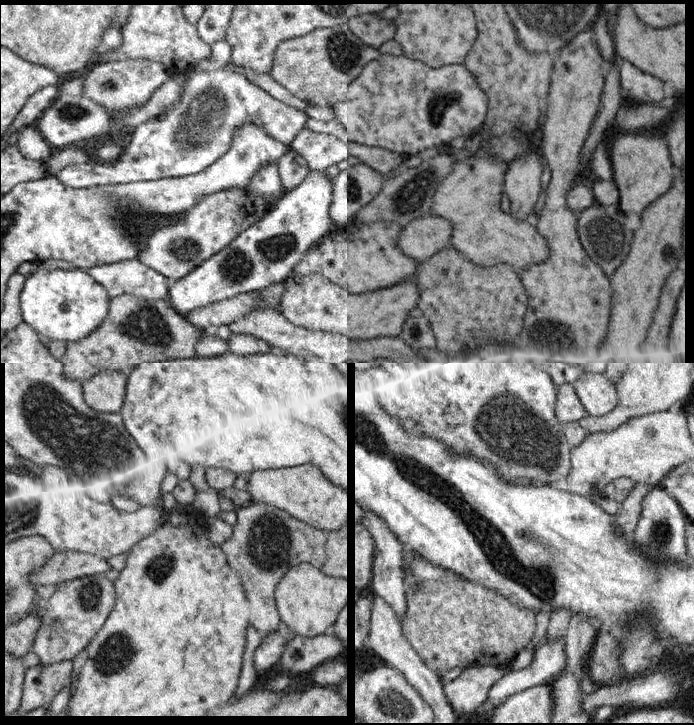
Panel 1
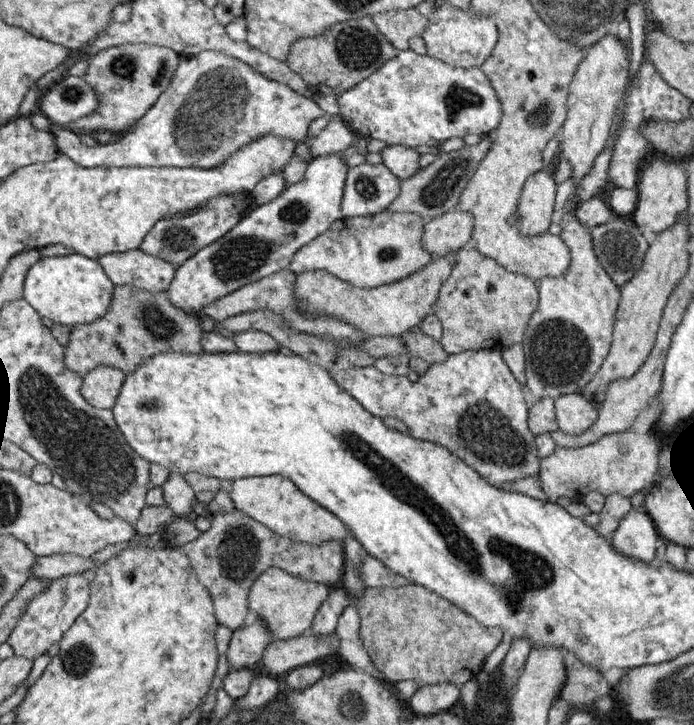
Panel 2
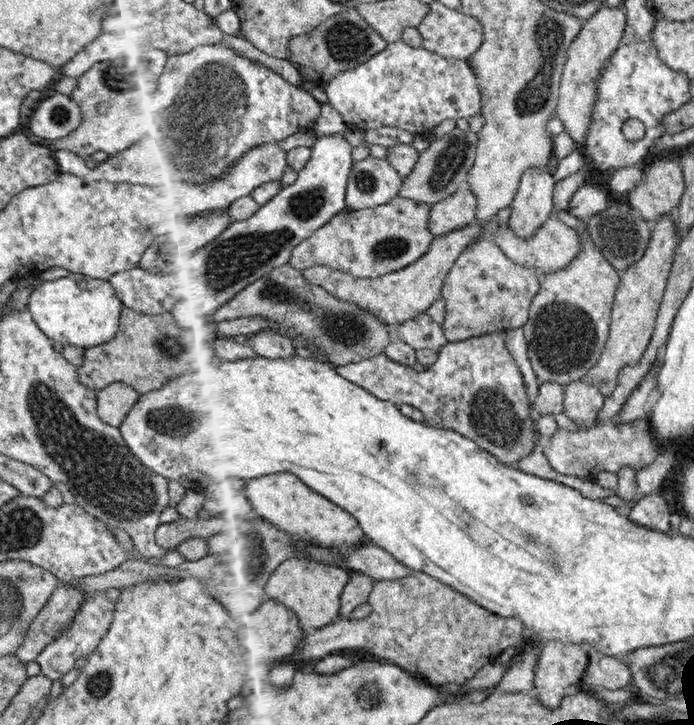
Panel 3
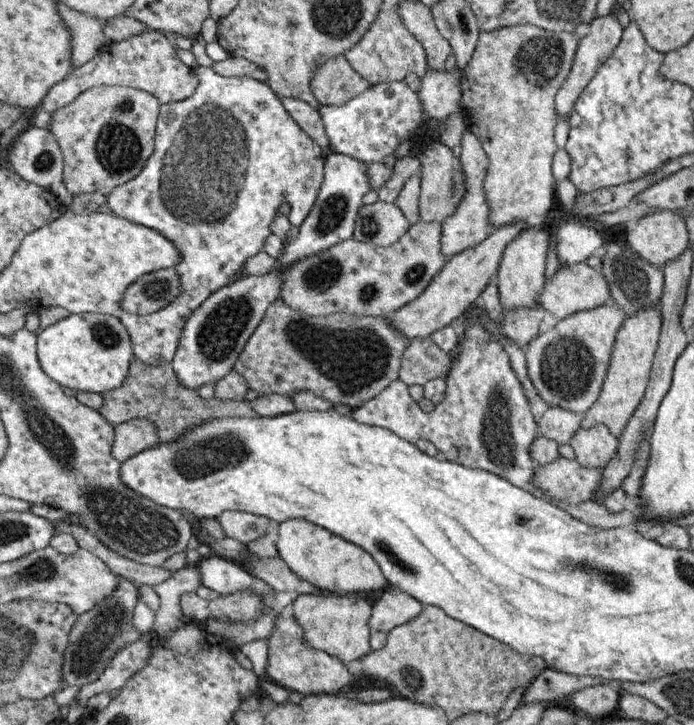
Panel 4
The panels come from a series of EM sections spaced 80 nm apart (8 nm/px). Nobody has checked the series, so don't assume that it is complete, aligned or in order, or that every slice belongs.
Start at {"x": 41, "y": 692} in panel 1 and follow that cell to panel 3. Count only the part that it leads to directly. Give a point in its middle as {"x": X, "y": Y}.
{"x": 35, "y": 689}

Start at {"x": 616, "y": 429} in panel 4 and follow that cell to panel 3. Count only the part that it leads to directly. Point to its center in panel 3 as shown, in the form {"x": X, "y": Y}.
{"x": 639, "y": 292}

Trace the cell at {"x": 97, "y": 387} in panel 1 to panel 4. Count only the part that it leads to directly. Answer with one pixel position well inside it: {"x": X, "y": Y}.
{"x": 134, "y": 436}

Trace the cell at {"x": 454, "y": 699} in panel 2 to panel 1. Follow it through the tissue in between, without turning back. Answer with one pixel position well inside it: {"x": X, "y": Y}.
{"x": 470, "y": 690}

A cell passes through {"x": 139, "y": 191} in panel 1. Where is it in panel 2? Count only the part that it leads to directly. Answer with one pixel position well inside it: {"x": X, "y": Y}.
{"x": 96, "y": 212}

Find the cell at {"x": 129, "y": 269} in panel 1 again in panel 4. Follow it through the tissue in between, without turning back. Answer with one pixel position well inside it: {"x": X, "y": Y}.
{"x": 222, "y": 162}

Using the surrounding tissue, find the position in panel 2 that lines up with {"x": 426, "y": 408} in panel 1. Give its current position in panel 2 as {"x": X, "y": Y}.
{"x": 403, "y": 414}

